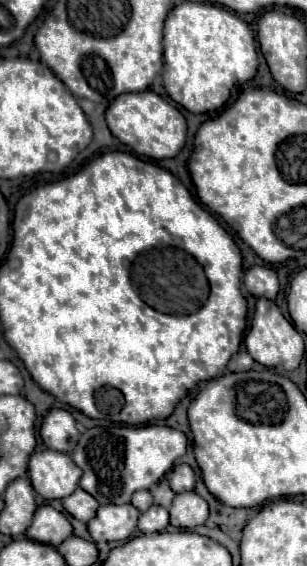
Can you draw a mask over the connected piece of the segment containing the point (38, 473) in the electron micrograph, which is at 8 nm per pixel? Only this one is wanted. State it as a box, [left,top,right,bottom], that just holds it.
[29,450,81,500]

